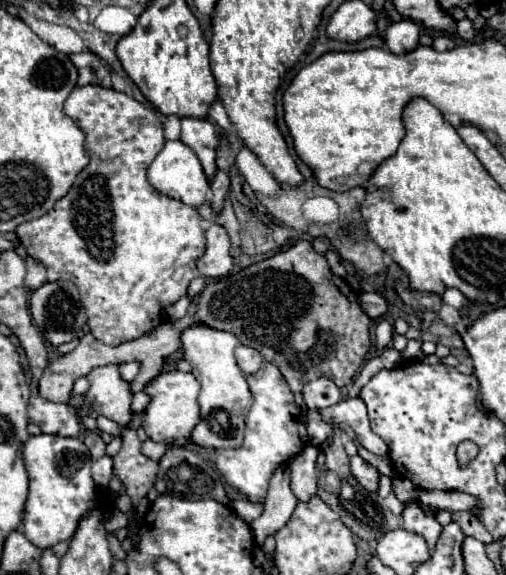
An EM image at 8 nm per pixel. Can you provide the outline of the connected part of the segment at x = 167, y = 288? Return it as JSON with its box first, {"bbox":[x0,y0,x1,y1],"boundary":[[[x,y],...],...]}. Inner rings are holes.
{"bbox":[16,84,206,344],"boundary":[[[88,84],[76,86],[70,92],[64,104],[64,114],[86,132],[84,148],[90,162],[76,176],[70,192],[56,200],[50,212],[20,224],[16,234],[28,256],[46,266],[48,280],[70,280],[82,292],[82,304],[88,314],[92,336],[104,344],[120,344],[160,326],[166,320],[166,308],[178,302],[186,294],[188,284],[200,276],[194,260],[202,256],[206,248],[204,230],[200,228],[202,218],[196,208],[154,190],[146,178],[150,162],[166,142],[162,122],[154,110],[142,106],[130,94]]]}

